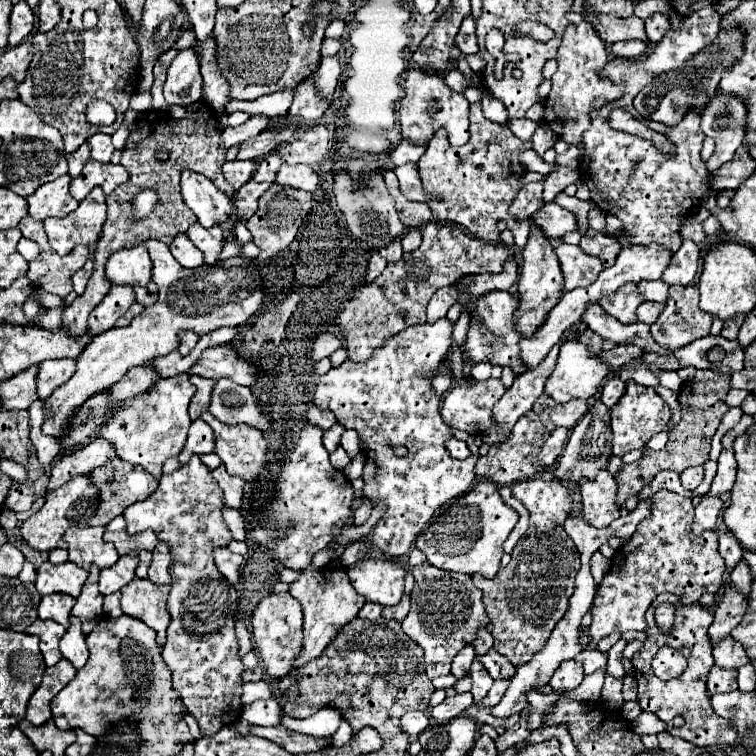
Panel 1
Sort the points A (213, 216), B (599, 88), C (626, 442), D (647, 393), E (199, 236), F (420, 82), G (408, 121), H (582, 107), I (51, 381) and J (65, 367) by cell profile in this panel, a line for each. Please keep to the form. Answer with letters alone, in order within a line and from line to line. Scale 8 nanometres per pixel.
A
B H
C D
E
F G
I J

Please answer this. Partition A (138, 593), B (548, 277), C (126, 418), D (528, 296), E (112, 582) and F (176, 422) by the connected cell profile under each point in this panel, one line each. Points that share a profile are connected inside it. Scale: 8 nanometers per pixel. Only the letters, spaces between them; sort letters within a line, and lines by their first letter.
A
B D
C F
E

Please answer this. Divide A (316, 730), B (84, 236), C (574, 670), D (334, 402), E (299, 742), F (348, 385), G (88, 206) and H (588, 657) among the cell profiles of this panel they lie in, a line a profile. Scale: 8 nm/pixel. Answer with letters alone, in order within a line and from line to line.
A
B G
C
D F
E
H

